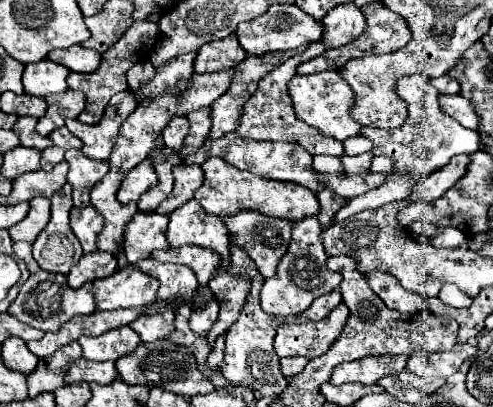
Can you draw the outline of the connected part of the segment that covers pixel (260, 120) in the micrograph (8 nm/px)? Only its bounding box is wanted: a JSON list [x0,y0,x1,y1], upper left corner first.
[235,41,343,157]

